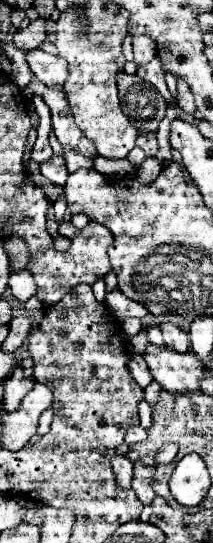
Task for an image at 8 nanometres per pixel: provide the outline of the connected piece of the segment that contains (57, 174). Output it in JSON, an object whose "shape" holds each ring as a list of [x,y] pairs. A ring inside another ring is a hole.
{"shape":[[[52,156],[48,162],[44,162],[40,166],[40,172],[44,178],[48,178],[52,184],[58,184],[58,186],[64,186],[66,184],[66,178],[68,178],[68,172],[66,172],[66,162],[62,156]]]}

